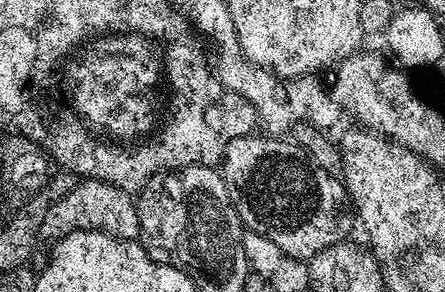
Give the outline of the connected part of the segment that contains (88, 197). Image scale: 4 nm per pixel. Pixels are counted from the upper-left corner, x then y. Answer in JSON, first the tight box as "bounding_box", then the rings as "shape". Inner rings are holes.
{"bounding_box":[43,177,140,241],"shape":[[[102,177],[81,178],[74,185],[74,189],[66,193],[66,197],[50,205],[44,218],[43,238],[55,241],[79,231],[101,231],[104,235],[113,235],[116,239],[139,240],[140,222],[136,205],[137,200],[129,192],[114,186],[113,183],[107,183]]]}

